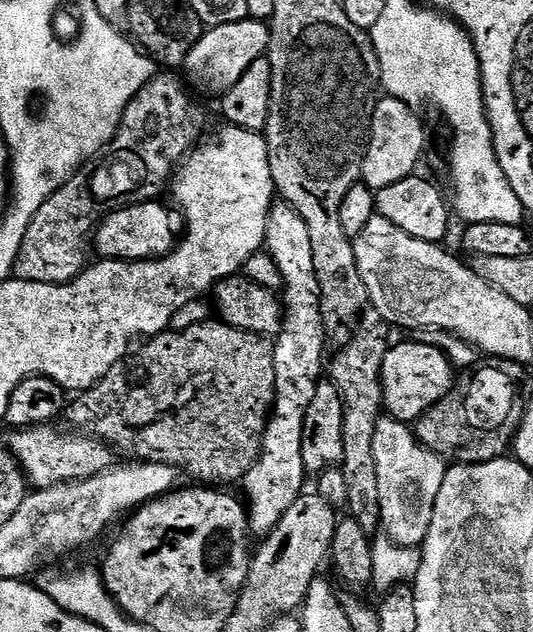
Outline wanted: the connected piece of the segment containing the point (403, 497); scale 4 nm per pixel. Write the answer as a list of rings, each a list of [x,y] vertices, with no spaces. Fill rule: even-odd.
[[[387,414],[374,426],[374,466],[378,470],[378,502],[383,535],[395,544],[420,548],[428,537],[446,461],[417,438],[409,425]]]

